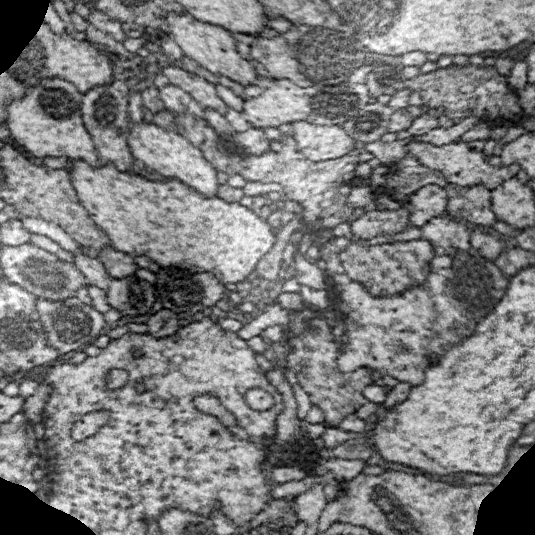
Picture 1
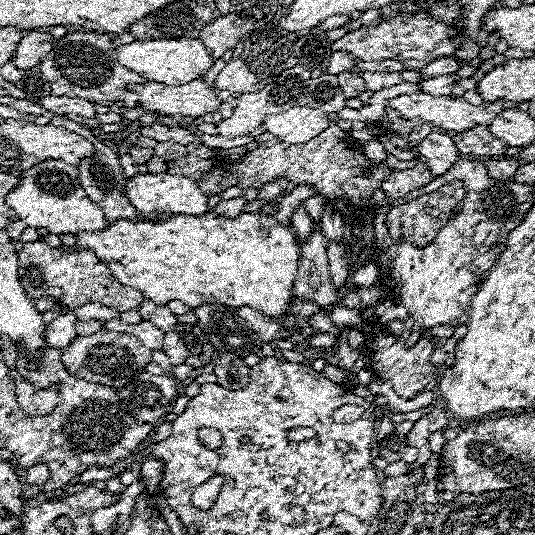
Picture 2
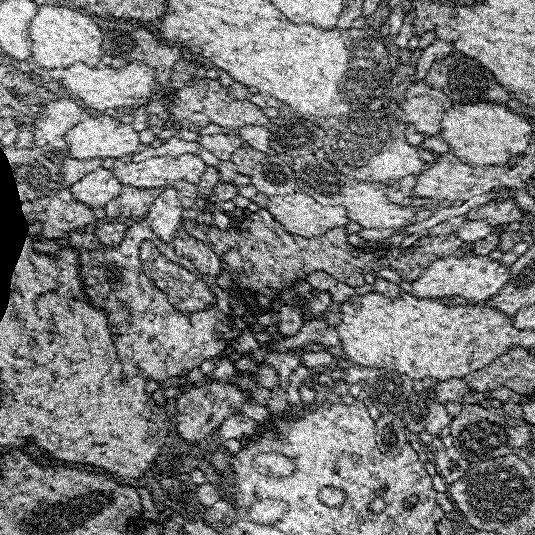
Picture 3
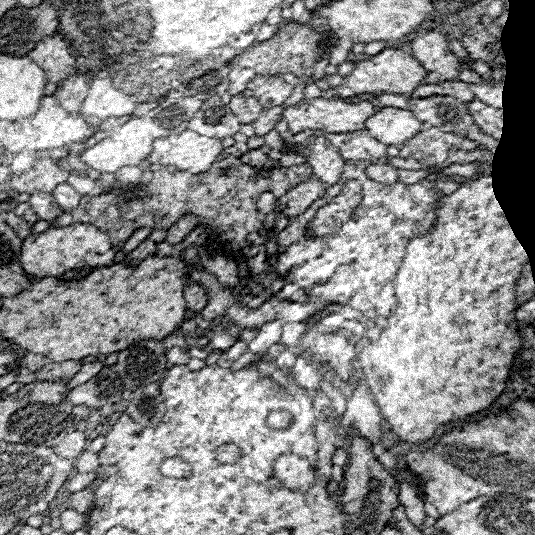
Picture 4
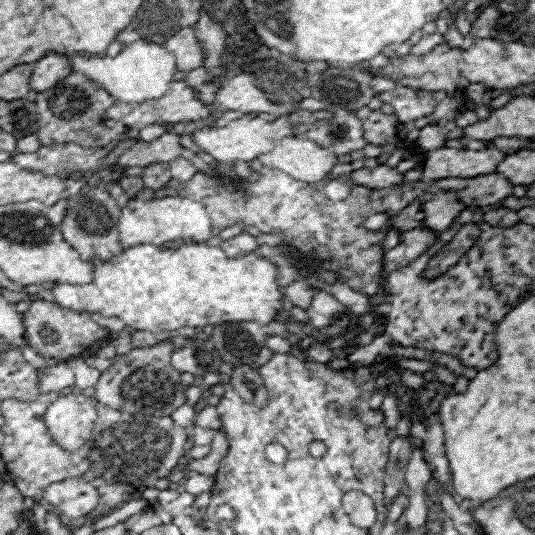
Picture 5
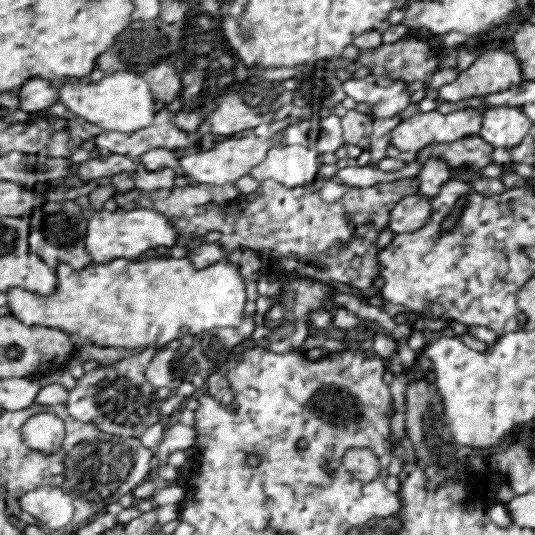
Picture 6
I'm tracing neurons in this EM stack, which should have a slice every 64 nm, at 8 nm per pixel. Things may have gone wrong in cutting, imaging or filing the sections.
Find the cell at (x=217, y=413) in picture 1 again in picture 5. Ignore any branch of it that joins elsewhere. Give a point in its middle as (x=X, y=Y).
(x=316, y=449)

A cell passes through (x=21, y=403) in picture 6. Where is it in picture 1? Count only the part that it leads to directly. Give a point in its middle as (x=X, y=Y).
(x=12, y=232)

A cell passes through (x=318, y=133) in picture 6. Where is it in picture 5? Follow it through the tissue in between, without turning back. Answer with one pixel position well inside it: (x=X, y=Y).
(x=341, y=134)

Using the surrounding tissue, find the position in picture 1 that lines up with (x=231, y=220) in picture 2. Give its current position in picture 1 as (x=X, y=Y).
(x=226, y=207)

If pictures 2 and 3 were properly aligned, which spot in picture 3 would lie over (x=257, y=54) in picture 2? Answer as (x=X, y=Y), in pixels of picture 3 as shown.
(x=370, y=136)

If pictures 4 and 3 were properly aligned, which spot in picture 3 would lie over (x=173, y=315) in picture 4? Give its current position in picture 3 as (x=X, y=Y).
(x=357, y=345)

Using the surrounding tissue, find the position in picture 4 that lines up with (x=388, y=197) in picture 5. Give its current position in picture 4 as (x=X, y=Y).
(x=270, y=177)

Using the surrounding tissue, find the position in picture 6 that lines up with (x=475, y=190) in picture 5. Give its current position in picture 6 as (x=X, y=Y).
(x=460, y=158)

